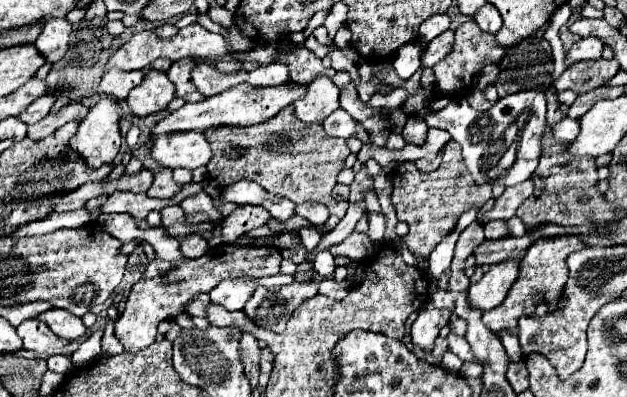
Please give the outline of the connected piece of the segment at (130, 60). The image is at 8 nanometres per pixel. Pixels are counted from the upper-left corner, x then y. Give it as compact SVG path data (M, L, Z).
M190 24L186 28L182 28L174 38L158 38L152 30L148 32L138 32L134 34L106 64L106 68L122 68L122 70L140 70L146 68L150 62L154 62L156 58L172 58L172 60L180 60L180 58L202 58L202 60L210 60L216 62L226 54L226 40L220 34L212 34L208 30L204 30L200 24Z

